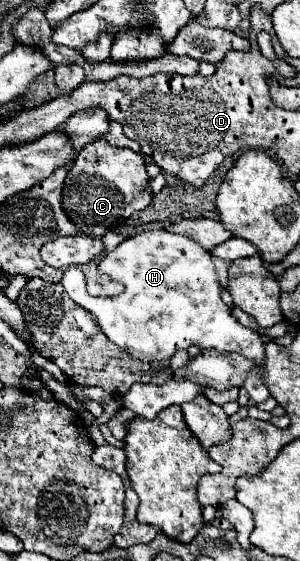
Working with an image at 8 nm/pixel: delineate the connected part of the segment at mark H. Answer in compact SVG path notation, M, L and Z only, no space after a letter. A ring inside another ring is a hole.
M166 230L142 232L132 238L126 238L118 244L112 252L108 252L100 262L98 270L106 272L110 278L122 282L126 290L120 296L104 298L104 296L90 296L86 292L86 278L78 266L72 266L62 276L62 286L66 294L84 310L96 316L102 332L114 342L120 350L128 350L136 360L143 362L170 359L176 351L187 350L190 346L199 345L202 349L214 348L218 352L238 352L246 358L264 358L264 344L258 332L242 326L230 312L230 308L220 300L222 286L216 276L216 268L208 250L204 250L198 242L182 236L172 234Z

